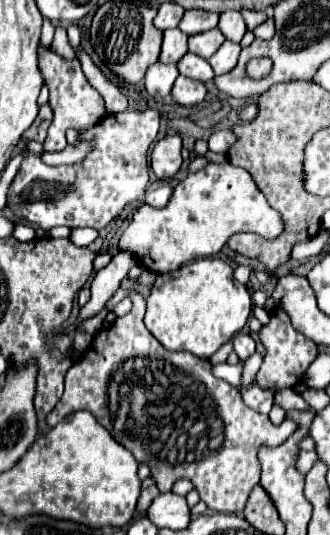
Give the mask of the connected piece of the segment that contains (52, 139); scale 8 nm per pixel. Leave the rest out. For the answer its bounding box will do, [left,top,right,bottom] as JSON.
[39,49,105,151]

